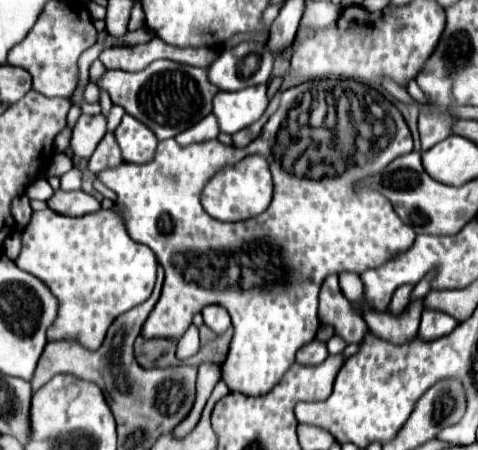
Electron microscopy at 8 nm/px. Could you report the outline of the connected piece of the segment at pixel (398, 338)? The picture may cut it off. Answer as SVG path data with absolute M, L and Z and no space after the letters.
M422 299L410 301L408 307L400 315L368 311L368 307L364 307L362 319L366 321L368 329L374 335L378 335L380 339L388 339L392 343L404 343L404 341L412 339L412 335L418 333L422 309L424 309L424 301Z

